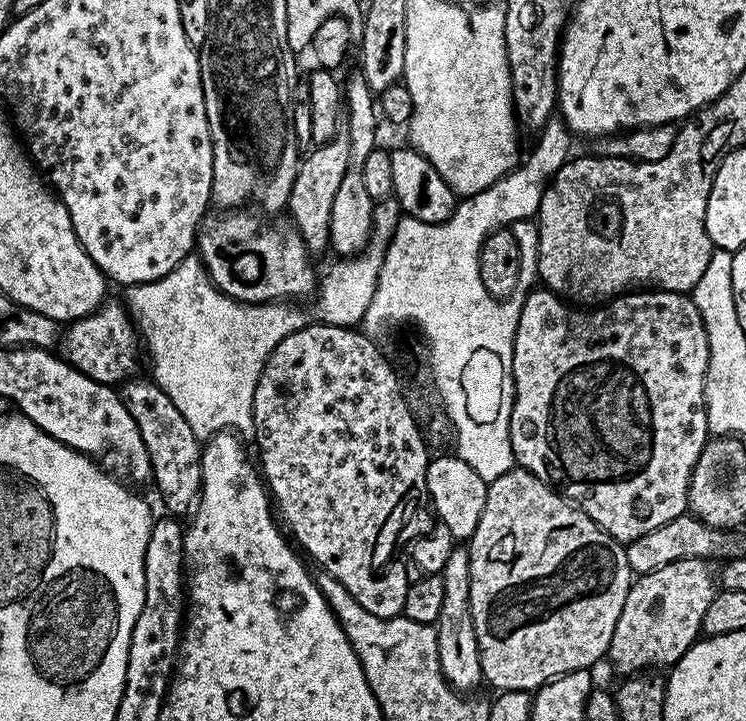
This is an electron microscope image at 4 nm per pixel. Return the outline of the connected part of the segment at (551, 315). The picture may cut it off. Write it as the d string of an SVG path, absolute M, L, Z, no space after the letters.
M540 286L535 289L536 293L527 301L526 299L520 306L520 317L518 318L518 326L514 334L514 362L512 363L512 373L514 374L514 382L516 383L516 397L514 398L514 406L510 414L510 446L516 455L516 464L524 468L530 474L534 474L542 482L546 482L552 488L556 489L561 496L572 501L576 507L582 509L594 521L598 527L604 532L609 532L614 539L627 542L642 538L644 534L650 534L650 530L658 530L658 526L666 526L666 522L670 522L674 518L685 515L689 511L688 507L688 487L690 486L690 478L694 470L698 458L702 454L705 444L710 439L708 430L708 411L704 405L704 379L706 378L706 370L708 369L708 339L706 338L706 326L702 322L702 314L698 314L698 306L694 306L691 295L683 292L662 292L659 290L637 290L631 294L617 296L607 306L596 306L588 310L581 310L579 307L573 306L571 303L565 302L556 293L548 291L547 288Z

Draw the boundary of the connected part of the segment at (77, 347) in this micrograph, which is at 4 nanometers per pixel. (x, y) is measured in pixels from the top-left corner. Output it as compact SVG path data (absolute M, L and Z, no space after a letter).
M105 302L89 316L71 321L63 329L58 341L58 348L63 359L82 374L86 374L103 384L119 386L125 380L137 375L136 344L138 348L138 332L125 305Z

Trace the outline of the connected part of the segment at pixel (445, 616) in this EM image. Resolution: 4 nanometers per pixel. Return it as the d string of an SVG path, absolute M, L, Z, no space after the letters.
M456 546L446 561L442 573L444 587L442 614L438 614L434 625L438 634L438 660L442 674L451 688L461 694L476 690L484 680L482 658L478 646L478 634L474 630L474 618L470 606L470 558L467 547Z

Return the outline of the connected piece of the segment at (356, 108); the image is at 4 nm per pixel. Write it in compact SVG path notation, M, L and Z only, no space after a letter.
M359 72L344 86L344 133L349 140L348 161L342 183L338 186L338 195L334 198L334 210L330 212L330 248L340 258L351 258L367 249L368 239L372 237L372 209L374 201L366 190L363 180L363 163L367 155L378 146L376 134L380 116L376 107L374 93Z

